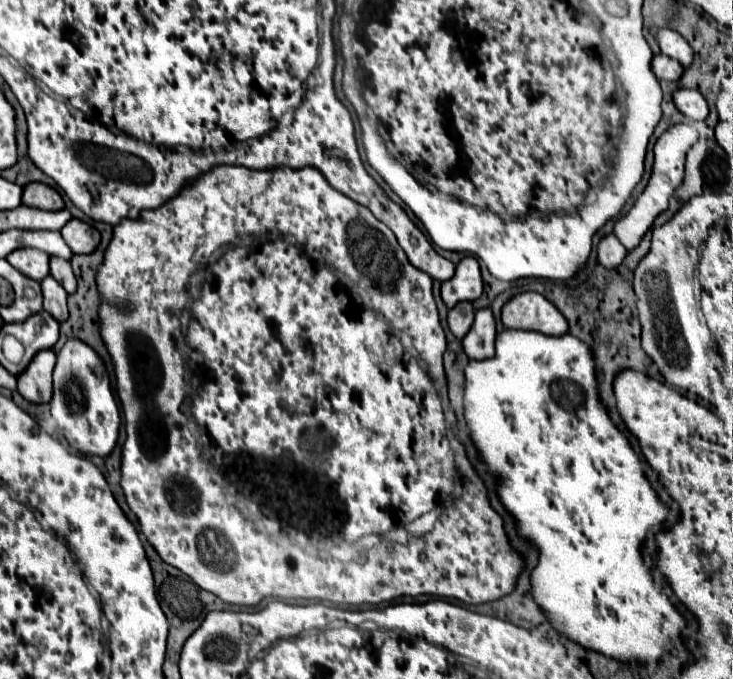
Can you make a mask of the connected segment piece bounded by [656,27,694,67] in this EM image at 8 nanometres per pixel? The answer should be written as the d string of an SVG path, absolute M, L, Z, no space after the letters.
M664 27L664 29L658 29L656 41L658 41L660 51L662 51L664 55L680 61L684 67L690 67L694 53L692 53L692 47L688 45L688 41L686 41L680 33Z

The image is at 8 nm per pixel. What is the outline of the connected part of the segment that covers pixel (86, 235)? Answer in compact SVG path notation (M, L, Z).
M70 219L64 227L62 227L62 237L68 243L68 247L72 249L72 253L82 253L88 255L90 251L94 251L100 243L100 233L96 227L80 221L80 219Z

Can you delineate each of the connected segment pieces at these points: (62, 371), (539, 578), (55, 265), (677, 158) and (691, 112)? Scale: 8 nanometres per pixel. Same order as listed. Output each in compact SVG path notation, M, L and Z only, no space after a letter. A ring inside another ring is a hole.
M70 339L58 353L50 409L58 429L76 451L106 457L114 449L118 439L120 413L110 389L110 379L106 375L102 359L78 339Z
M504 329L496 337L496 355L482 361L470 361L466 367L466 389L464 389L464 409L466 409L466 423L470 427L472 441L480 453L480 459L486 463L486 467L500 479L498 495L504 507L516 517L518 531L526 539L532 539L540 551L540 561L536 569L532 571L532 591L536 603L546 611L550 623L562 631L568 639L580 643L586 649L604 653L608 657L620 659L620 661L656 661L662 655L668 653L668 647L678 645L678 633L684 627L684 619L678 615L676 607L670 603L670 599L664 595L662 587L656 585L654 577L650 575L648 567L644 565L640 543L644 541L646 533L654 530L654 527L668 521L668 507L658 499L654 487L644 477L638 453L632 449L624 433L620 433L608 413L602 409L598 399L598 383L596 383L596 371L594 371L594 357L590 353L590 347L582 341L578 341L574 335L566 333L562 337L550 337L536 331L518 331L518 329Z
M50 257L50 275L54 279L58 279L58 283L62 283L62 287L68 291L68 293L74 293L76 291L76 279L74 279L74 273L72 273L72 267L66 259L60 259L60 257Z
M678 123L678 125L672 125L654 145L654 171L652 171L652 177L648 181L648 185L644 187L644 191L636 197L632 209L616 221L616 227L614 227L614 233L618 237L618 241L626 247L626 251L632 251L640 239L644 237L644 233L652 227L654 219L668 209L670 205L670 197L674 193L674 189L678 187L678 183L682 181L684 177L684 161L686 161L686 153L688 149L698 141L698 131L690 125L690 123Z
M678 89L674 93L674 103L688 119L702 121L708 117L708 103L704 95L696 89Z

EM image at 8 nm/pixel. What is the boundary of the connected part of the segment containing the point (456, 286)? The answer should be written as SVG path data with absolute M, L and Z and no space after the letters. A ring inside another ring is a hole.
M466 257L456 265L456 275L442 283L442 299L448 309L460 301L474 301L482 295L480 267L474 257Z

